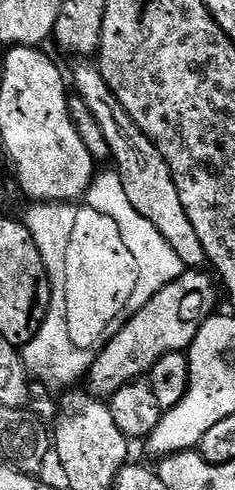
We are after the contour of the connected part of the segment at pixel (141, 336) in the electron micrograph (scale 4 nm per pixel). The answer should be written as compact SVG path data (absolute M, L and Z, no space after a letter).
M183 271L175 281L168 283L156 295L152 295L152 299L144 303L144 307L133 310L117 326L116 332L99 348L90 365L89 392L94 397L109 398L110 394L128 382L139 380L143 375L149 374L152 366L164 355L189 350L202 322L215 312L216 281L209 272L202 272L206 271Z

